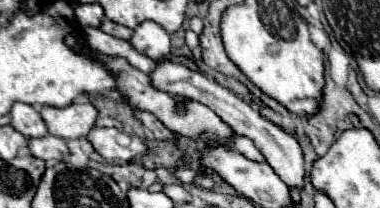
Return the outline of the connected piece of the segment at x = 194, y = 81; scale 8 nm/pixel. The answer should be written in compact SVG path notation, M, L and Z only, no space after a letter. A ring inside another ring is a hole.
M168 58L160 60L154 68L154 72L148 74L148 78L150 78L150 84L156 90L162 90L162 92L168 92L168 94L178 94L178 96L184 96L188 100L196 100L196 102L212 108L236 134L242 134L242 136L248 136L250 140L254 140L256 148L264 154L266 162L282 178L282 182L286 186L294 186L294 188L302 190L302 184L304 184L304 156L302 156L300 144L296 142L294 136L286 134L282 128L278 128L270 120L264 120L254 108L250 108L244 100L234 96L228 88L220 86L218 82L206 78L204 74L200 74L196 70L190 70L184 64L172 62Z

